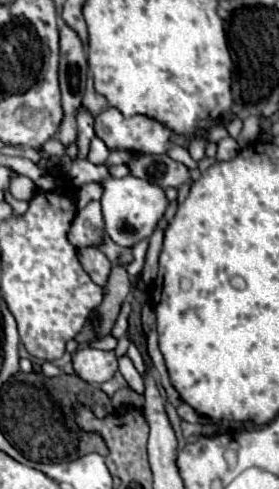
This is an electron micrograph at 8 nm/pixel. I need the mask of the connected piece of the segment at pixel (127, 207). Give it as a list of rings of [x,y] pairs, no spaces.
[[[132,176],[108,178],[108,180],[102,180],[100,186],[102,186],[100,204],[102,204],[104,222],[106,222],[106,232],[118,246],[132,248],[140,240],[152,236],[152,232],[156,230],[158,222],[162,220],[166,204],[168,204],[164,190],[160,190],[158,186],[152,186],[150,182],[144,182],[140,178],[132,178]]]

